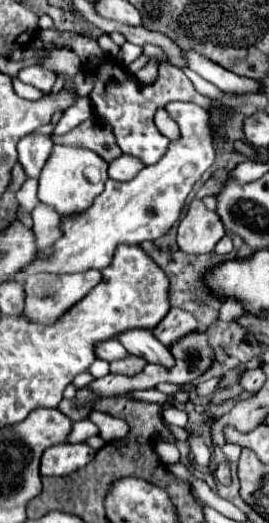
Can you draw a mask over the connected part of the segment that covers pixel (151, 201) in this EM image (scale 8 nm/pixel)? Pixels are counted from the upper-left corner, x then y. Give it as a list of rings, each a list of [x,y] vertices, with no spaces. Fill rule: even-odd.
[[[173,102],[167,106],[167,112],[173,120],[177,120],[181,128],[179,142],[171,142],[165,156],[157,164],[145,166],[133,180],[107,180],[105,190],[93,200],[93,204],[85,212],[63,216],[63,236],[53,244],[51,256],[35,256],[33,262],[17,274],[19,280],[41,272],[65,274],[83,272],[89,268],[101,270],[111,264],[117,246],[139,246],[145,240],[157,240],[177,222],[193,184],[213,164],[215,150],[211,142],[213,134],[209,132],[209,112],[205,112],[193,102]],[[147,208],[153,208],[155,214],[149,216]]]

